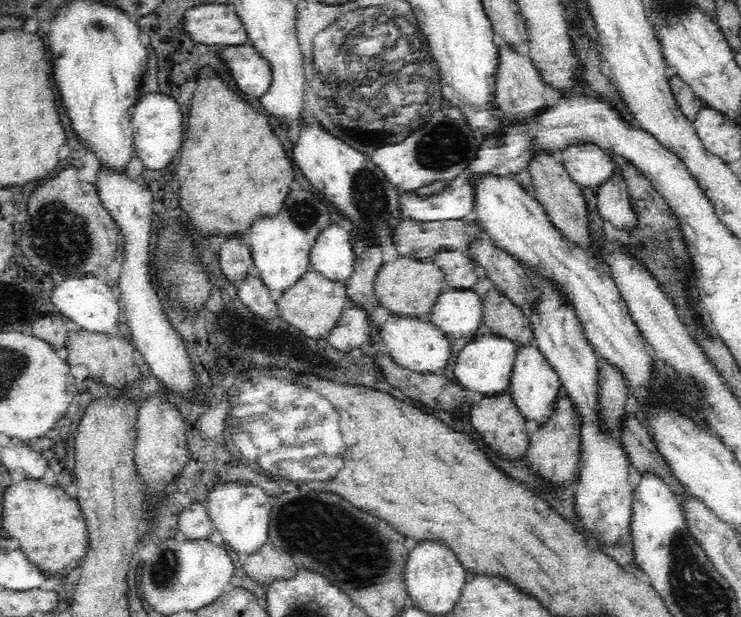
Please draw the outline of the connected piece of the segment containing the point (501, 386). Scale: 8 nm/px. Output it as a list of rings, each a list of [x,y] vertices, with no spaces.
[[[478,334],[466,339],[464,348],[455,358],[454,380],[479,398],[496,395],[509,389],[509,379],[512,374],[513,359],[516,354],[516,343],[510,338],[504,338],[499,334]]]

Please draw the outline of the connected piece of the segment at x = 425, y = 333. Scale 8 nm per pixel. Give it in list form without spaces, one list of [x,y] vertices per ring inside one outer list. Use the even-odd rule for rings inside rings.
[[[391,314],[388,322],[379,330],[384,351],[394,359],[394,362],[410,370],[416,372],[442,372],[452,356],[450,353],[451,339],[441,330],[438,330],[430,320],[422,321],[422,319],[412,318],[408,315]]]

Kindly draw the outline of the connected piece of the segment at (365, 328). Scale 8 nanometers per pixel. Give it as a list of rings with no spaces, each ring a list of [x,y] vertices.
[[[349,302],[342,310],[336,326],[330,330],[325,340],[336,351],[348,353],[368,343],[370,336],[370,314],[359,304]]]

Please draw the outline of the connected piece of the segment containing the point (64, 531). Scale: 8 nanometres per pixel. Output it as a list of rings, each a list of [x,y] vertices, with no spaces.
[[[23,479],[12,483],[3,494],[3,528],[19,540],[21,549],[36,569],[47,576],[67,578],[68,572],[82,566],[91,549],[90,534],[83,510],[76,499],[69,497],[60,486],[46,485],[42,479]]]

